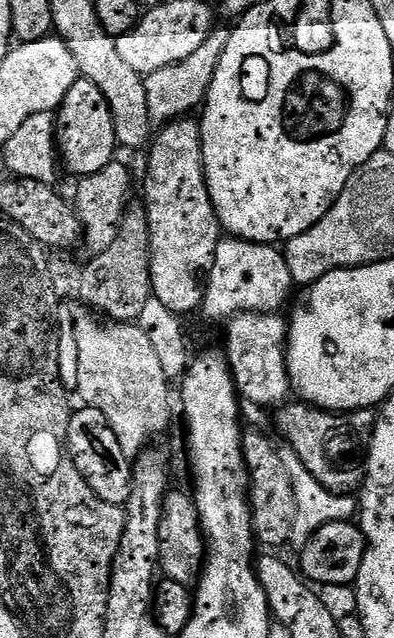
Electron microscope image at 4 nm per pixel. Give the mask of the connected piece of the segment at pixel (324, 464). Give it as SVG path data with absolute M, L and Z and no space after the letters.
M290 400L277 407L278 430L282 433L282 442L288 445L300 456L304 468L328 488L328 492L337 494L353 495L361 491L362 483L366 480L366 458L370 455L370 441L374 435L374 425L378 422L377 413L373 409L348 410L335 412L333 410L322 410L319 406L311 406L308 402L301 400Z

